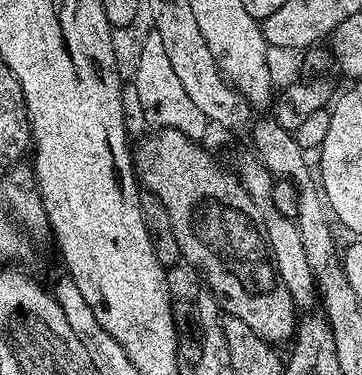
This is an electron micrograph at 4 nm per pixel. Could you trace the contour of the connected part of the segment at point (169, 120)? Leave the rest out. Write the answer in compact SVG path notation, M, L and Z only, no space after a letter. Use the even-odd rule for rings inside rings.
M149 32L144 41L144 50L136 61L136 101L144 112L144 117L157 130L173 129L193 139L200 139L210 129L209 119L194 107L194 102L186 95L181 80L174 73L166 51L163 50L162 39L155 32Z

